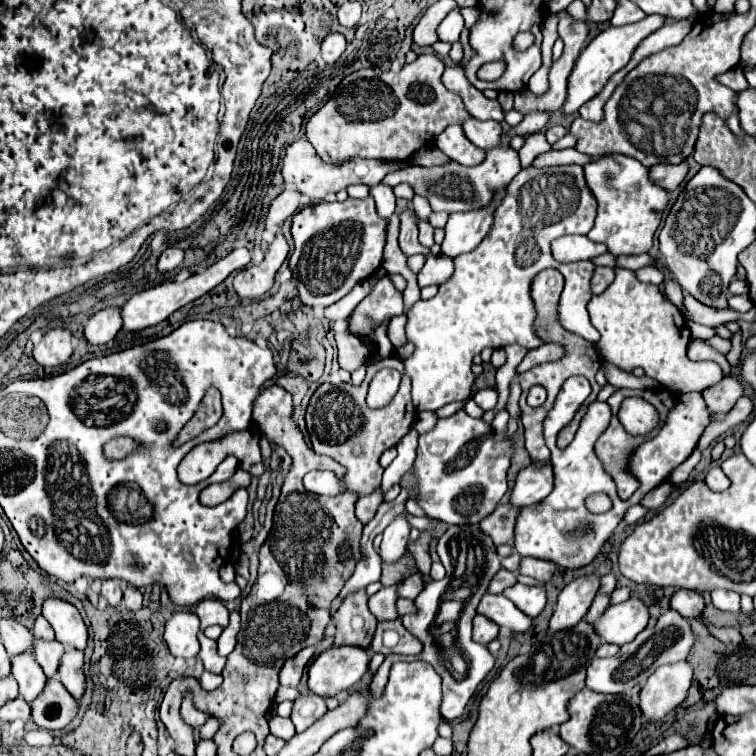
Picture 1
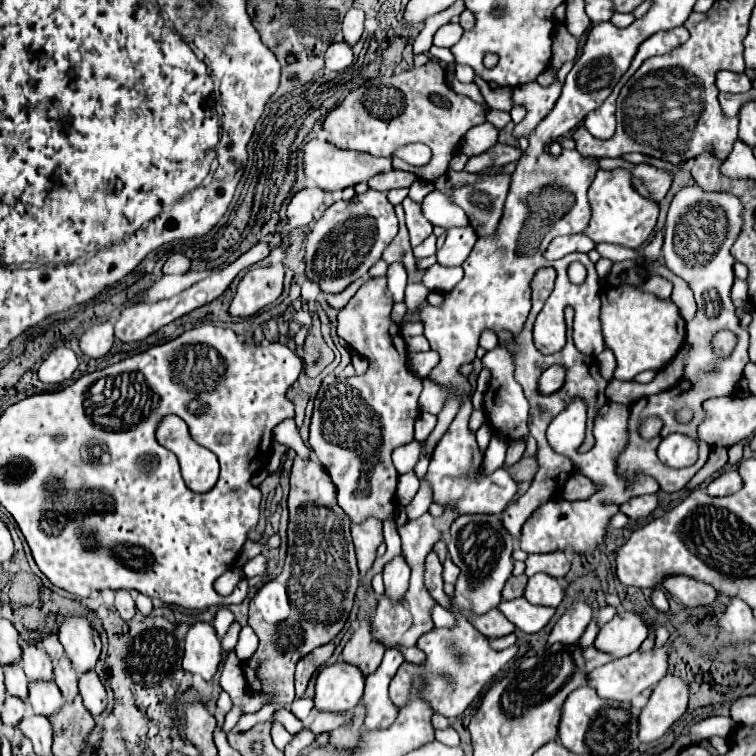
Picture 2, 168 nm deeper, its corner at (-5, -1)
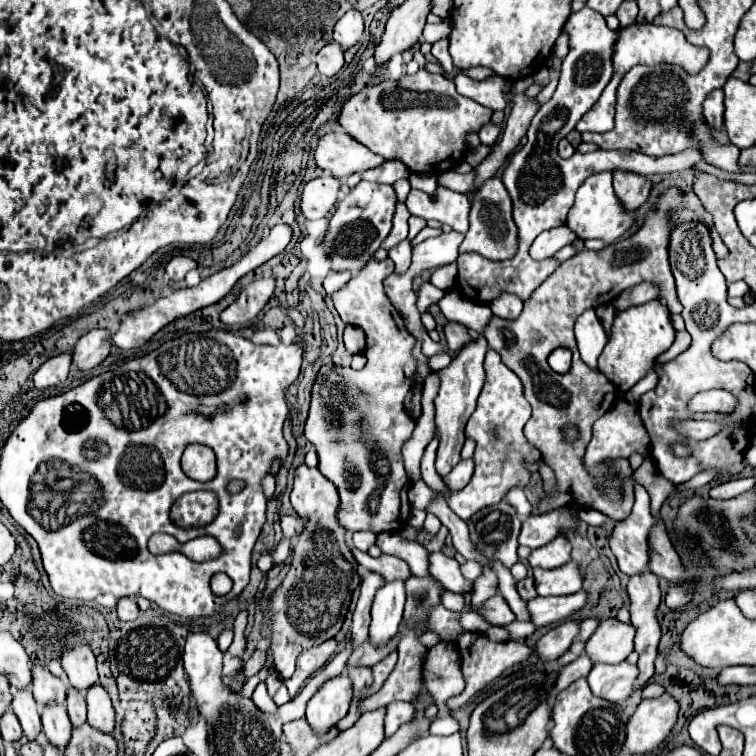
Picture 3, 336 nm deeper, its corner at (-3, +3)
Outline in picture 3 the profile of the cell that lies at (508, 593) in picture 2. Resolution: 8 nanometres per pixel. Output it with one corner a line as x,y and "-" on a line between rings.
528,576
528,578
520,580
520,582
518,582
518,592
520,592
520,596
522,596
524,600
532,600
532,598
536,598
538,594
536,594
536,590
534,590
534,578

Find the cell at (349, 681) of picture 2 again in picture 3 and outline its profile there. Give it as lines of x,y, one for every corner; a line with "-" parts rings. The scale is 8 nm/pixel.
346,674
328,680
308,702
306,722
314,734
326,734
330,728
342,720
350,708
352,682

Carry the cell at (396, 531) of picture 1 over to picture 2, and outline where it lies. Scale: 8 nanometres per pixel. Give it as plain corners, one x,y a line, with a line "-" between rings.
398,554
384,566
384,586
386,594
392,600
400,600
402,594
408,590
408,578
410,578
410,566
404,558
404,554

